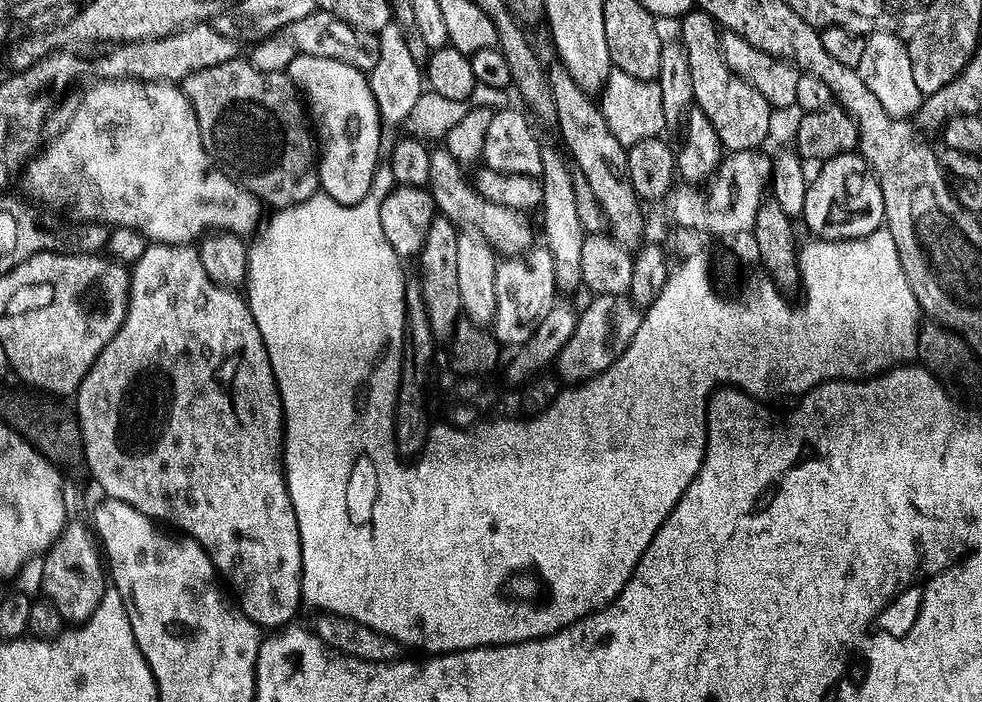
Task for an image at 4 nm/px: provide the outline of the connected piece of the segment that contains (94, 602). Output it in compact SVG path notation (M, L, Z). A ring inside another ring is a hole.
M75 518L69 519L59 538L45 553L42 566L43 597L54 604L60 613L76 612L76 624L87 623L97 613L108 587L108 578L103 573L104 564L91 527L85 524Z

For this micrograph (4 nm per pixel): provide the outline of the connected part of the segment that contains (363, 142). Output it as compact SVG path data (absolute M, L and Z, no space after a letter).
M296 54L289 62L286 75L302 93L318 137L318 171L322 192L339 204L357 204L366 198L372 185L372 176L376 173L380 156L380 130L382 123L375 96L369 84L369 77L360 69L343 64L330 58Z

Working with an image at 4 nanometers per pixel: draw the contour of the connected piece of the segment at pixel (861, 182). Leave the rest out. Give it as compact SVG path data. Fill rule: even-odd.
M839 154L819 165L820 173L811 177L802 222L813 237L822 240L853 240L877 232L884 223L884 203L880 183L863 156Z

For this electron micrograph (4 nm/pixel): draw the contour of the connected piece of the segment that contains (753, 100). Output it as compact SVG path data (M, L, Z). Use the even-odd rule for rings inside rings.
M689 10L679 17L680 36L678 42L684 47L693 82L693 101L695 107L710 118L714 134L718 134L721 145L729 153L759 149L760 143L767 141L773 107L768 104L752 85L739 77L723 60L720 49L720 32L710 14L699 10Z

